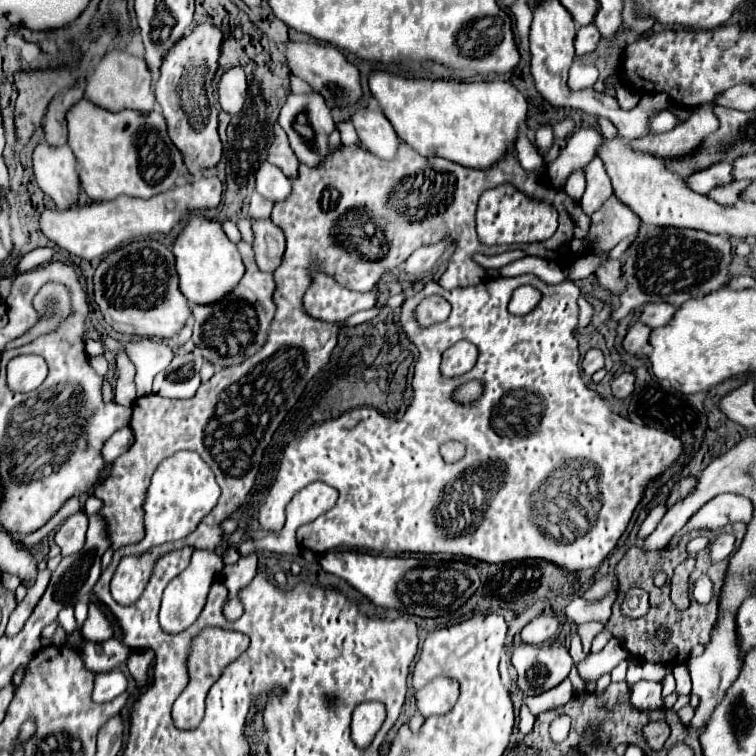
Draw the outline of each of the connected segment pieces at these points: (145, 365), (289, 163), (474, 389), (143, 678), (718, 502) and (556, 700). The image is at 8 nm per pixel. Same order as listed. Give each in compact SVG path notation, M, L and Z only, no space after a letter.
M140 338L136 342L122 342L128 358L136 366L136 388L138 396L152 394L152 380L162 372L174 358L172 348L162 340Z
M276 122L274 124L274 140L268 148L268 158L270 164L278 166L286 176L296 176L296 168L298 168L298 158L296 154L290 150L286 132L282 130L282 126Z
M468 382L466 386L462 386L462 388L456 392L456 400L462 402L462 404L472 402L474 398L478 398L478 392L482 392L480 382Z
M152 649L131 651L127 660L127 667L138 686L148 684L148 668L150 668L152 660L154 660L154 651Z
M722 494L706 502L698 514L690 518L690 522L670 540L668 546L680 542L680 538L690 530L720 530L728 522L750 522L752 518L752 502L744 496L736 494Z
M570 680L562 682L562 686L556 686L554 690L548 690L546 694L538 694L534 698L528 698L528 708L532 710L532 714L540 714L544 710L552 710L558 706L564 706L566 702L570 702L574 696L572 692L572 684Z

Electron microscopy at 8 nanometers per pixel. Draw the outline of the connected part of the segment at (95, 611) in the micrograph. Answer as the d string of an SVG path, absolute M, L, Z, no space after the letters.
M89 604L88 617L82 628L84 640L100 643L113 637L113 629L100 606Z

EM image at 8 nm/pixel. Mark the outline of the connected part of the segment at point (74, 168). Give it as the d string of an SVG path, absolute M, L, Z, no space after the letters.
M40 142L32 156L32 170L40 190L56 202L56 208L76 204L80 194L78 164L68 146Z

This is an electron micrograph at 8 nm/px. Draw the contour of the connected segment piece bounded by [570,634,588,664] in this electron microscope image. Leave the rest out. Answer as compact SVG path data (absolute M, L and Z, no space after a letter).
M574 634L572 636L572 644L570 644L570 656L574 660L574 664L580 664L588 654L582 650L582 644L580 644L580 638Z

